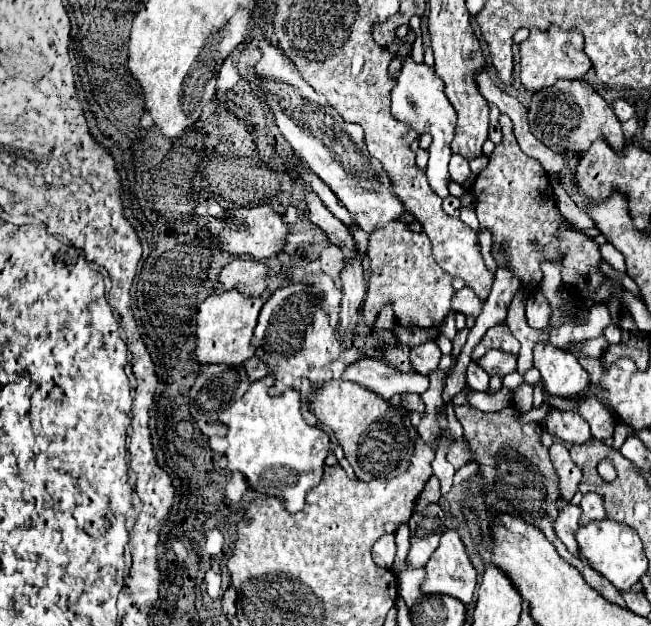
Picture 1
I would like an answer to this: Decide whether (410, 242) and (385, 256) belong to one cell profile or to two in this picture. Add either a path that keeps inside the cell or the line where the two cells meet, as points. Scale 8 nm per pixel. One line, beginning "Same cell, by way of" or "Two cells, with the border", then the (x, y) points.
Same cell, by way of (398, 251)

